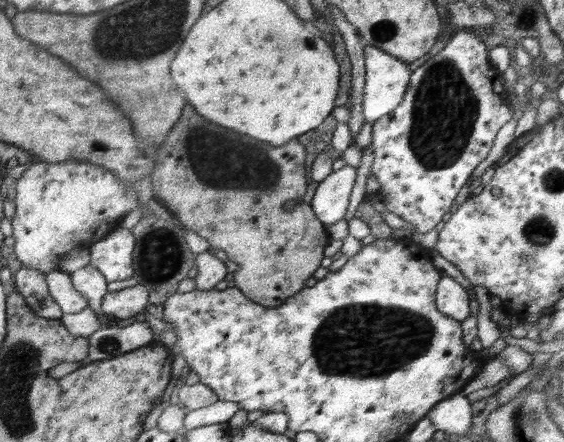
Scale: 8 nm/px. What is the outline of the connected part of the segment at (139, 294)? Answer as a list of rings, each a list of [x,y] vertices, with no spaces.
[[[137,285],[115,292],[107,292],[102,299],[101,311],[104,319],[119,319],[128,322],[138,313],[142,313],[148,304],[148,291],[146,287]]]

